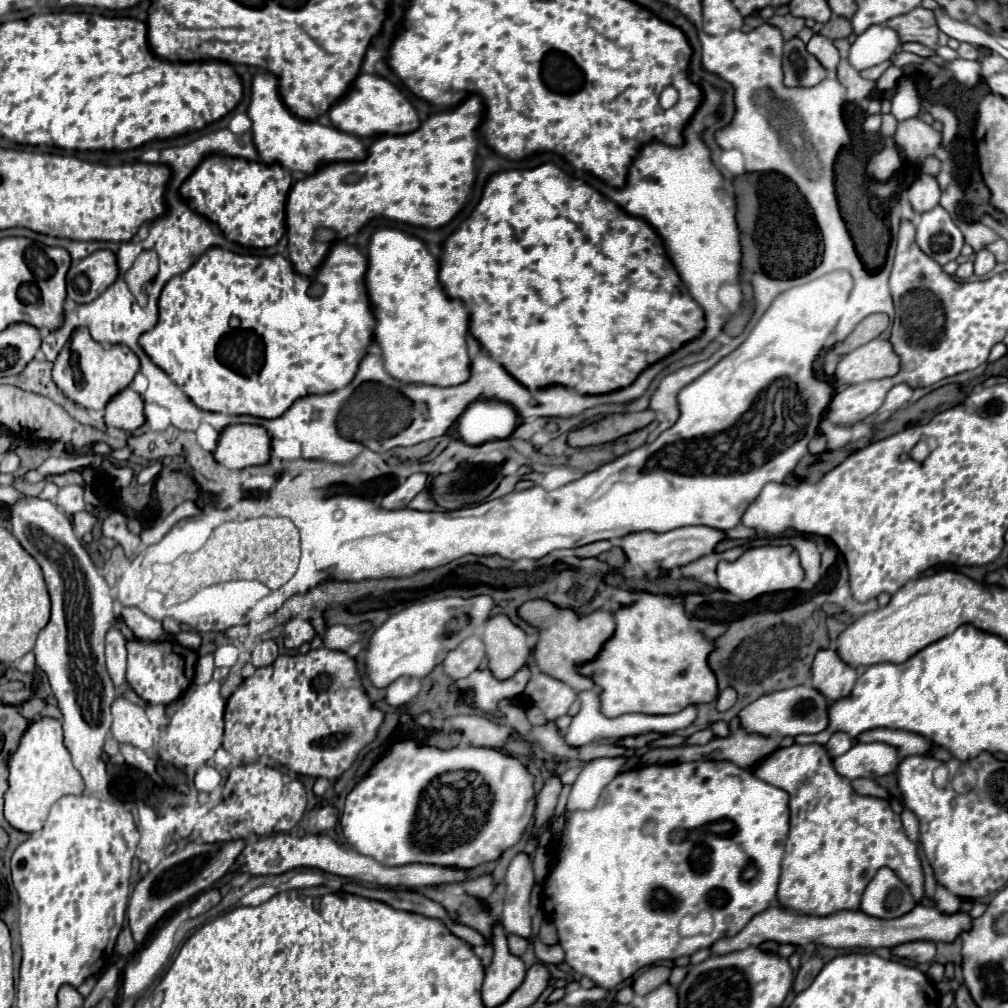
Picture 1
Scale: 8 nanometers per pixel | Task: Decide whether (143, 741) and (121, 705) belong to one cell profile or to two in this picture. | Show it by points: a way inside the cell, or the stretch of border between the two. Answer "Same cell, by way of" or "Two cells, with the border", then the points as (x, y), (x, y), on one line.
Same cell, by way of (131, 714)

